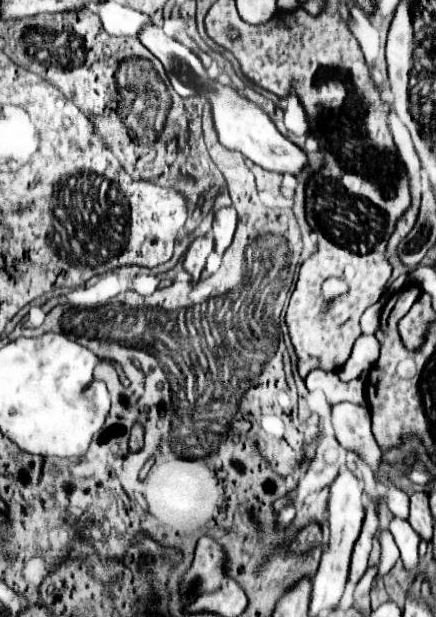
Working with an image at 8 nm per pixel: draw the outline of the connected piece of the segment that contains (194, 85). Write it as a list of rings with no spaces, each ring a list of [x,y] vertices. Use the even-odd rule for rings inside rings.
[[[151,24],[151,26],[143,28],[139,40],[153,56],[157,56],[161,60],[161,64],[167,70],[167,76],[171,80],[173,90],[181,98],[199,96],[211,106],[213,124],[215,124],[219,142],[223,146],[241,152],[245,158],[253,160],[257,166],[265,168],[265,170],[273,170],[273,172],[281,172],[281,174],[299,174],[301,172],[301,168],[307,164],[307,156],[275,128],[273,120],[269,118],[269,114],[261,106],[247,100],[235,86],[223,84],[219,80],[215,80],[215,82],[209,80],[201,58],[197,54],[193,54],[189,48],[173,44],[177,40],[165,36],[159,26]],[[183,58],[189,58],[189,64],[185,64],[185,70],[183,70]]]

